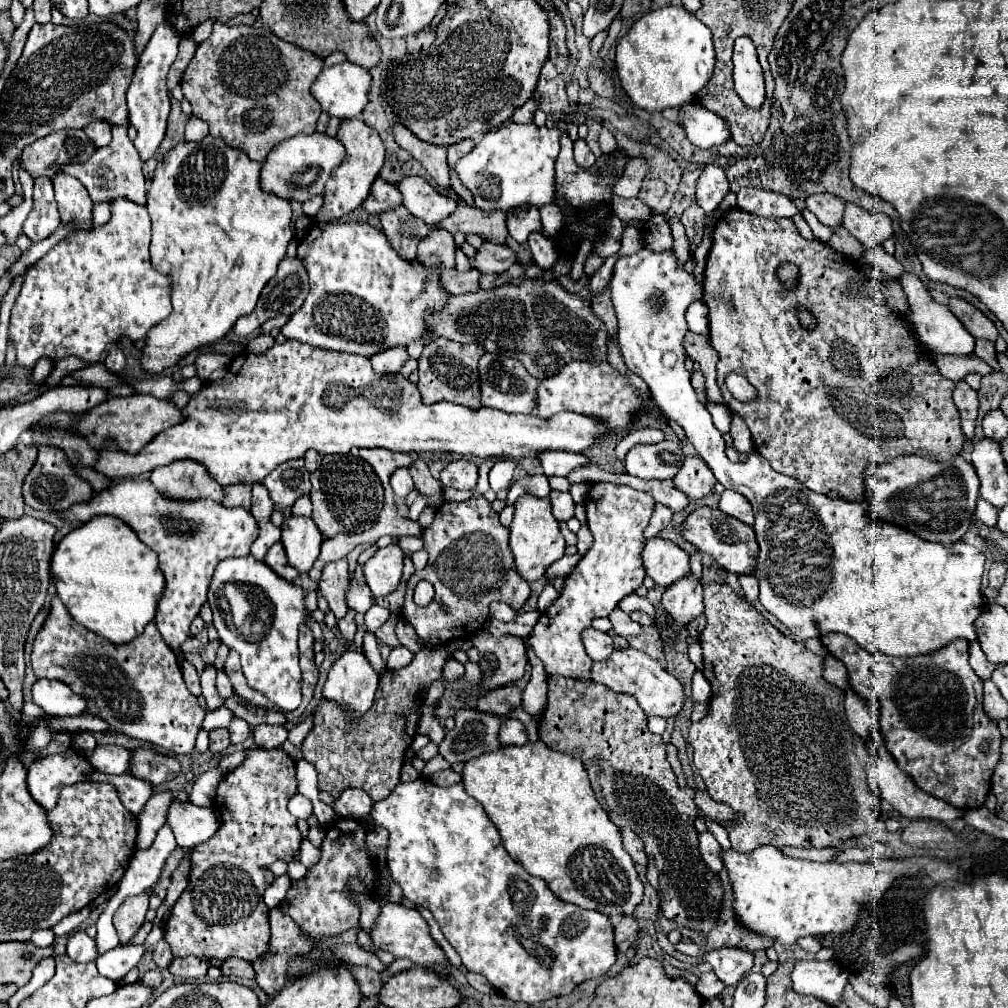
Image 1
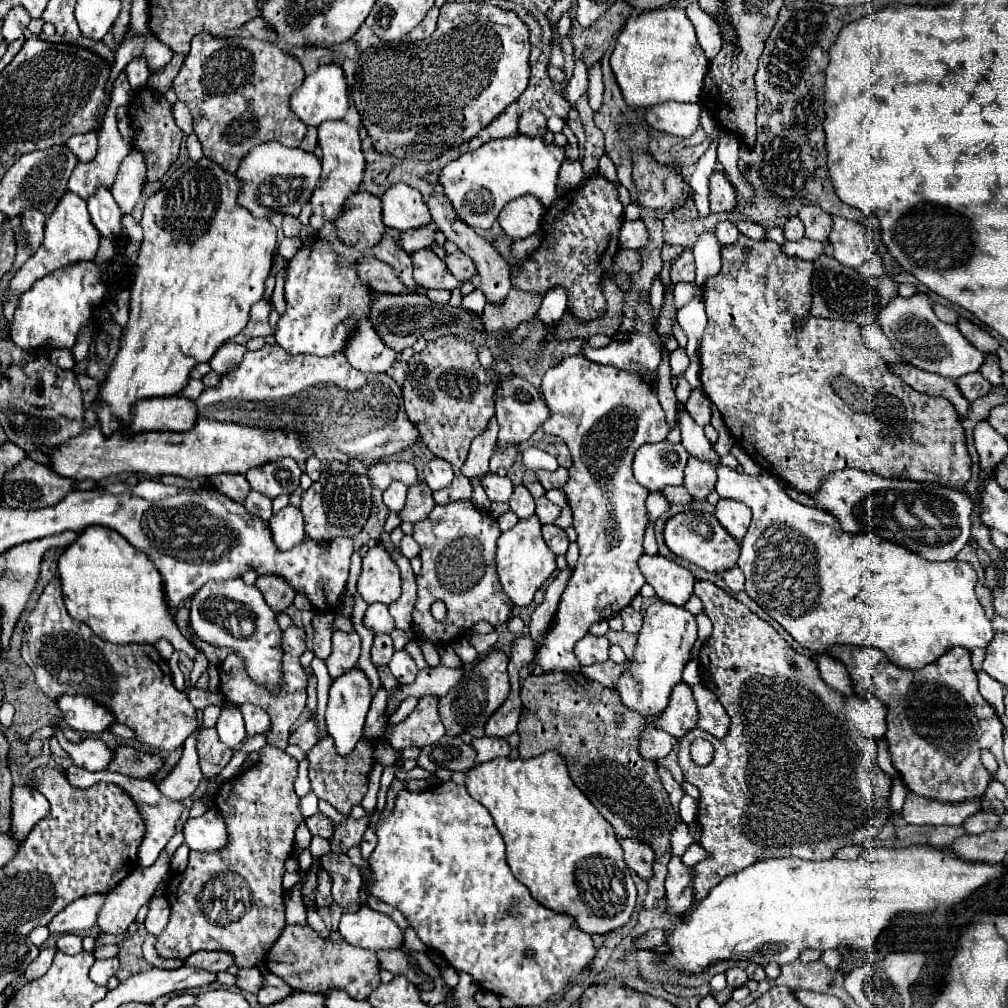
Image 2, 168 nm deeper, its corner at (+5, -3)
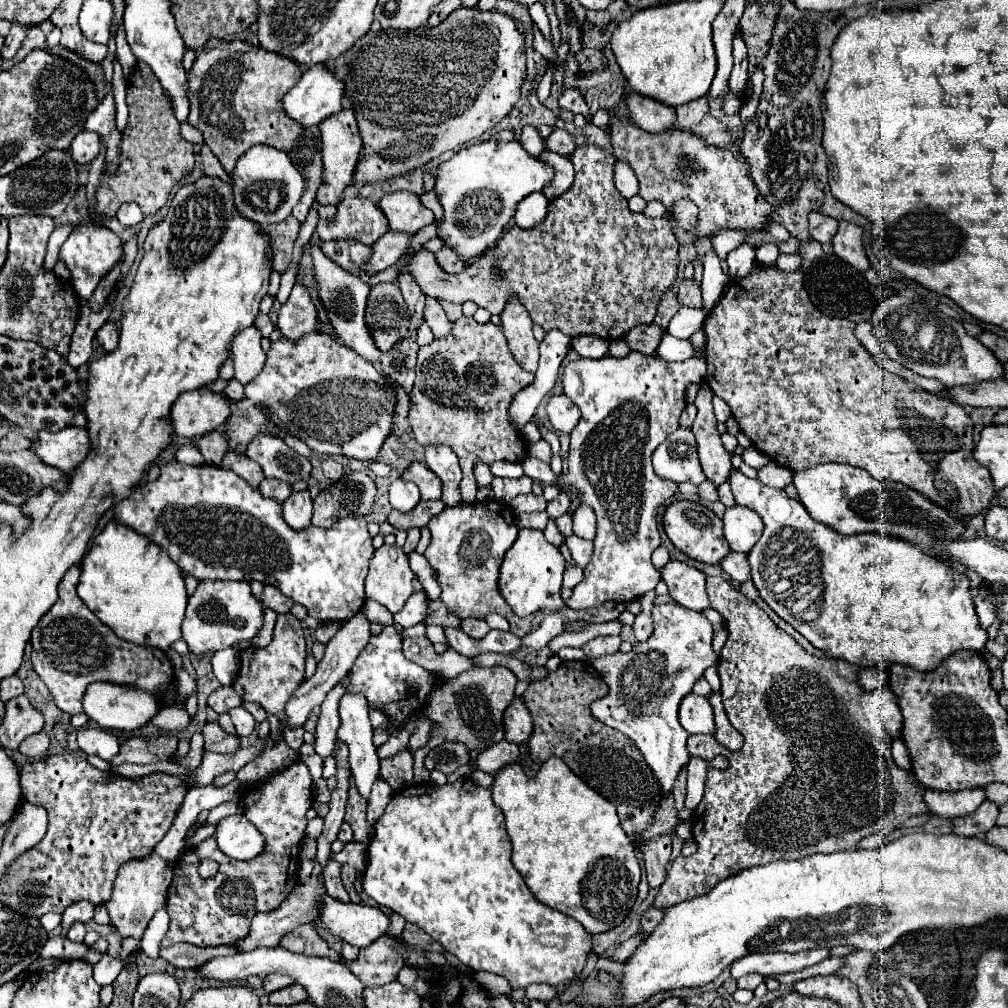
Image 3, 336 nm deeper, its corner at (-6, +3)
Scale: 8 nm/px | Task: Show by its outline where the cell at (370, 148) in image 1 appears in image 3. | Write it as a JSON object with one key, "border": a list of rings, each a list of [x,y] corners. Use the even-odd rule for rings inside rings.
{"border":[[[341,110],[339,114],[329,116],[329,120],[319,124],[321,140],[323,140],[323,168],[325,168],[325,182],[317,190],[319,204],[337,204],[343,196],[345,188],[351,184],[357,160],[361,156],[361,134],[357,128],[357,118],[353,110]]]}

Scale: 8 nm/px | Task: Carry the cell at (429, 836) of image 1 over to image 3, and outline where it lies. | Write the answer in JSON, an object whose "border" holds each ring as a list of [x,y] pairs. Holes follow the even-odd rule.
{"border":[[[459,778],[453,784],[443,784],[443,786],[435,786],[435,784],[423,784],[423,786],[409,786],[401,792],[397,792],[391,802],[387,804],[385,812],[381,814],[381,818],[375,822],[375,834],[373,840],[369,844],[369,864],[367,870],[363,874],[363,890],[379,904],[379,906],[389,906],[393,908],[397,914],[401,914],[407,922],[417,924],[421,930],[425,930],[433,940],[437,940],[447,952],[451,952],[453,956],[457,956],[461,960],[461,964],[471,966],[475,972],[485,970],[485,972],[493,972],[499,976],[505,976],[511,984],[511,988],[527,988],[529,984],[549,984],[553,988],[565,988],[567,984],[571,984],[571,980],[575,980],[581,970],[585,968],[587,956],[591,952],[591,940],[593,934],[585,932],[585,928],[581,928],[581,924],[577,924],[577,920],[573,920],[571,916],[565,916],[541,902],[535,900],[533,892],[529,892],[523,876],[515,870],[513,862],[511,862],[511,840],[507,836],[505,830],[505,820],[501,810],[493,804],[491,800],[491,792],[487,788],[481,788],[477,784],[473,784],[469,778]]]}

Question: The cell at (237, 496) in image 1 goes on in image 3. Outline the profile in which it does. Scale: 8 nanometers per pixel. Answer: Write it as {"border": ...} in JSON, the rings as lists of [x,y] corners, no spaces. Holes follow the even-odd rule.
{"border":[[[227,452],[223,462],[221,462],[221,468],[227,468],[227,470],[233,470],[235,474],[239,474],[241,478],[247,480],[247,484],[251,488],[257,488],[259,482],[265,478],[263,470],[261,470],[261,466],[257,462],[245,458],[245,456],[237,454],[237,452]]]}

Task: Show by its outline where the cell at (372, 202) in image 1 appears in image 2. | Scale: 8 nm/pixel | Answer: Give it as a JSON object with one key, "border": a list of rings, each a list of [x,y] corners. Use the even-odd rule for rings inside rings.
{"border":[[[366,192],[352,194],[342,206],[342,214],[334,220],[334,230],[344,244],[358,246],[360,250],[376,246],[386,232],[380,198]]]}

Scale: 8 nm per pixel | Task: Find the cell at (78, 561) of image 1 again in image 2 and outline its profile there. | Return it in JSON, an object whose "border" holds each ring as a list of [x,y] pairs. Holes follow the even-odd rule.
{"border":[[[88,526],[80,538],[64,550],[64,554],[58,560],[58,574],[62,580],[62,594],[64,594],[64,604],[68,608],[68,614],[74,620],[80,620],[88,624],[94,634],[98,634],[102,640],[114,642],[114,644],[156,644],[158,640],[168,640],[174,650],[186,652],[186,656],[194,662],[198,650],[182,636],[178,630],[170,606],[164,594],[164,584],[158,568],[150,558],[146,558],[144,552],[136,550],[122,538],[122,534],[106,528],[106,526]]]}

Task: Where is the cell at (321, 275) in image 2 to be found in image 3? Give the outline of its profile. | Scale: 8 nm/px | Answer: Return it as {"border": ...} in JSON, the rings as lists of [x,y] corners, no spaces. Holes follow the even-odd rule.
{"border":[[[295,282],[289,300],[279,310],[277,326],[291,342],[301,340],[305,334],[321,332],[323,322],[317,318],[317,306],[305,284]]]}

